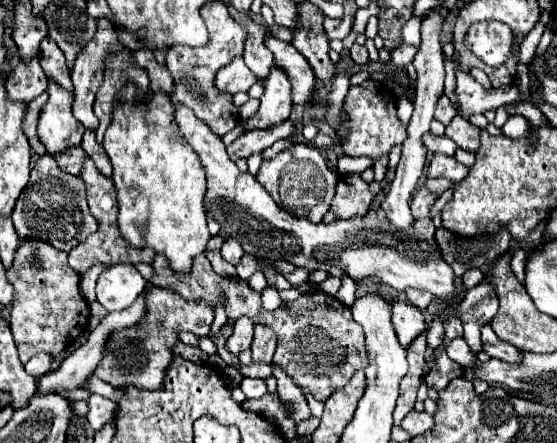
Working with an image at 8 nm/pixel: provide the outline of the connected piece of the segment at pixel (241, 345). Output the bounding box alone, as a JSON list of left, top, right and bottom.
[228,317,254,355]

